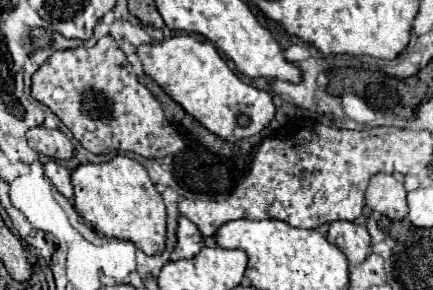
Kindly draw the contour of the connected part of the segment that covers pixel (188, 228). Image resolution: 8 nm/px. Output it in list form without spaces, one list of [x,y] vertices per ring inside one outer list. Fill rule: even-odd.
[[[184,216],[178,218],[178,228],[176,228],[176,246],[174,252],[178,254],[178,258],[192,258],[196,256],[202,248],[204,248],[204,240],[202,234],[198,232],[198,228]]]

